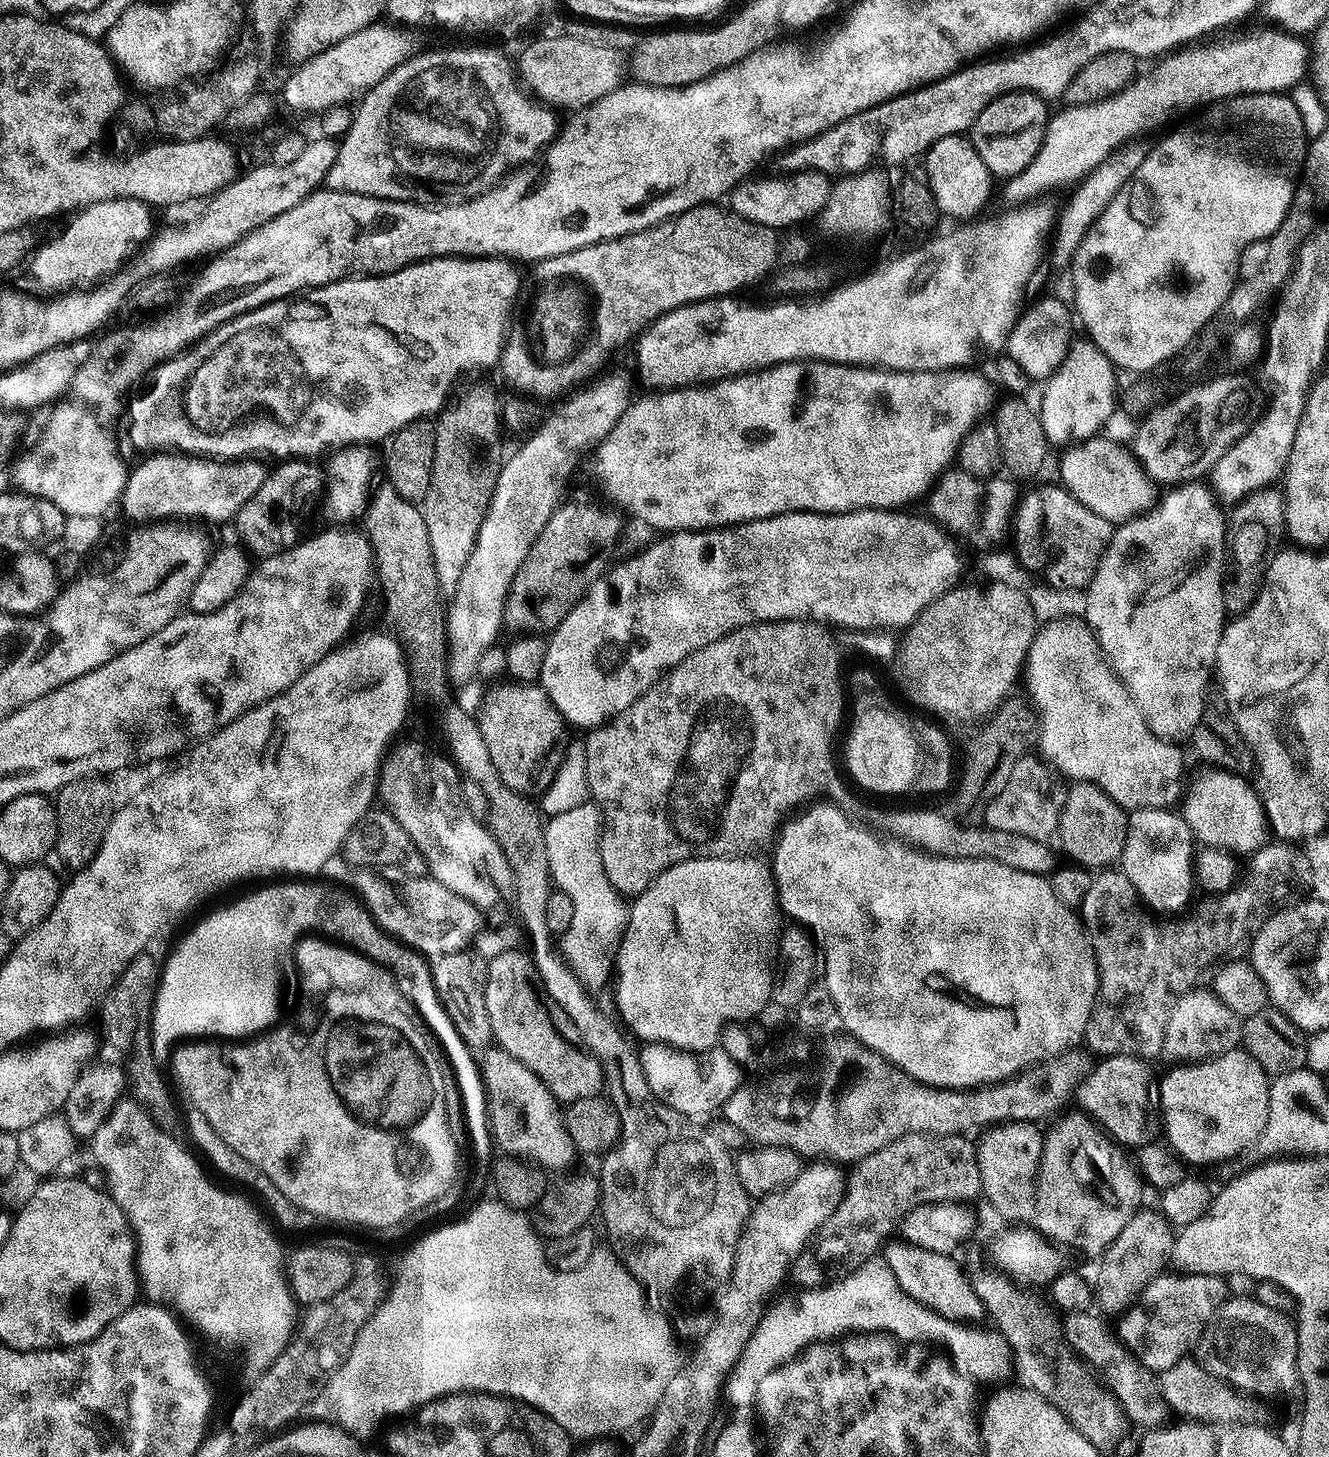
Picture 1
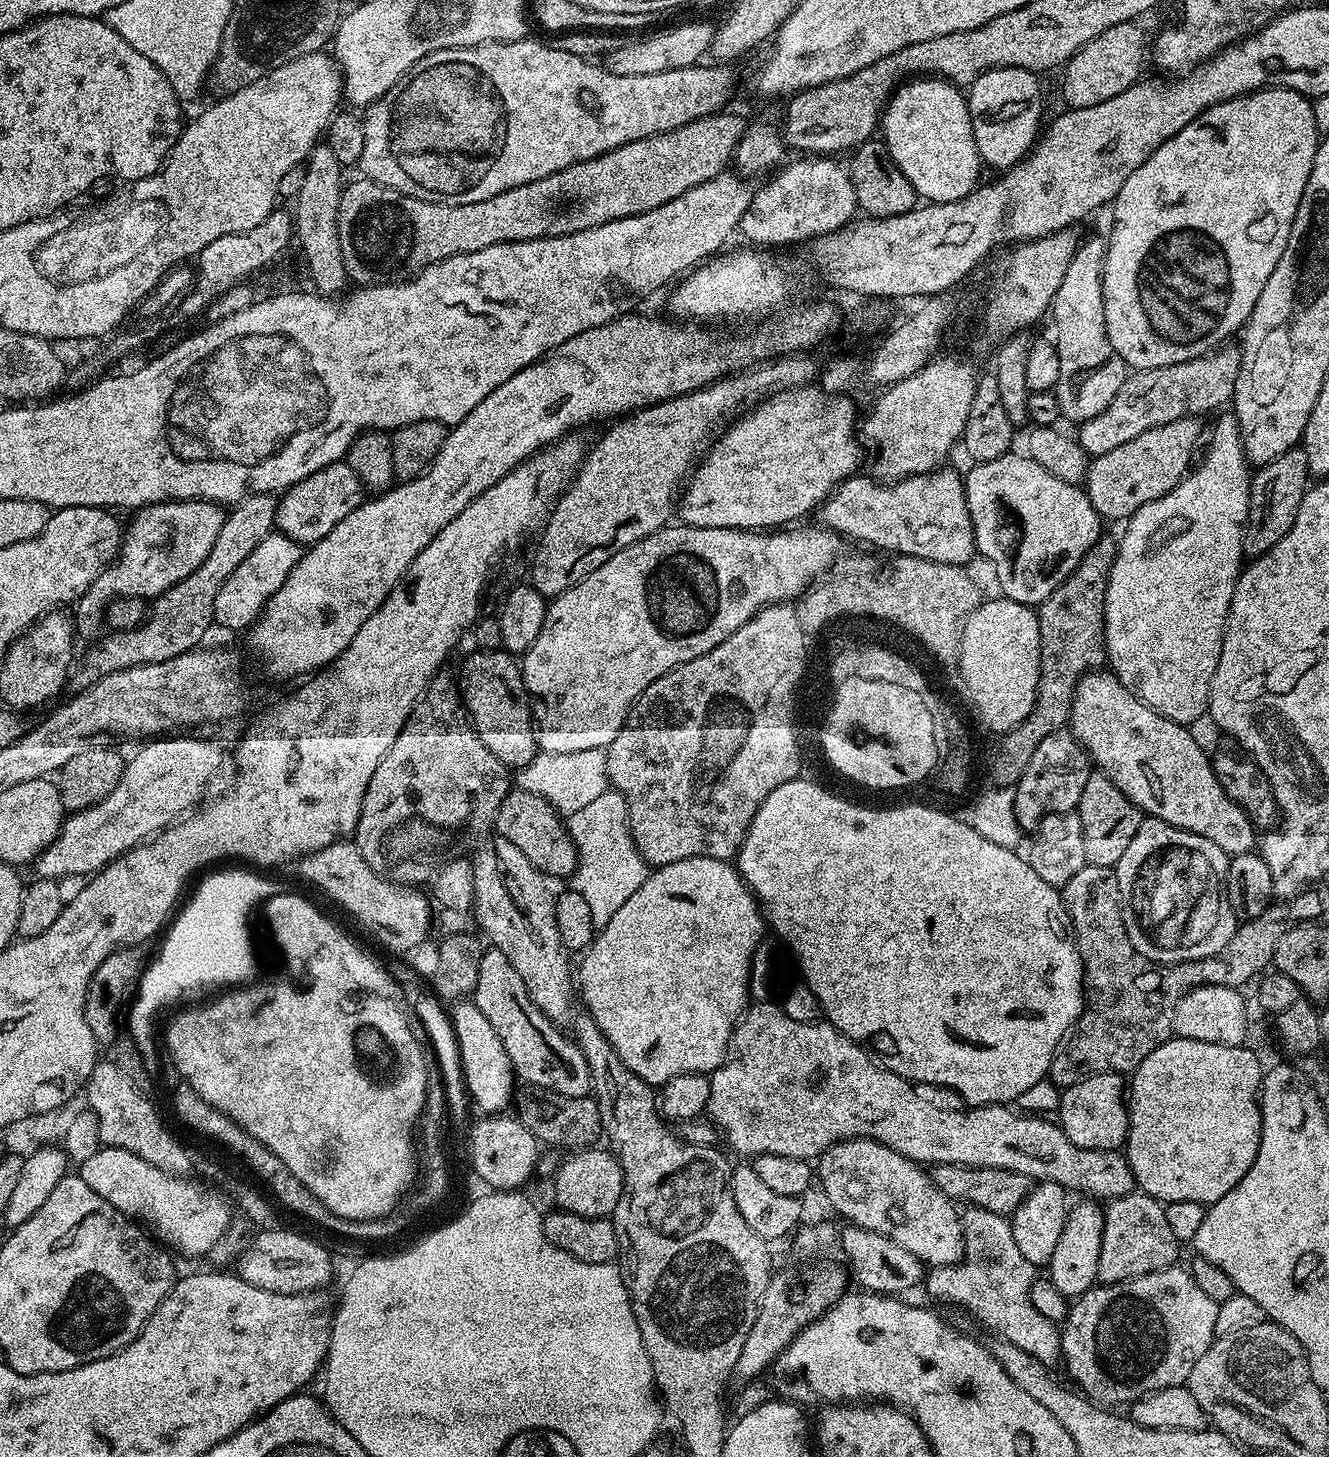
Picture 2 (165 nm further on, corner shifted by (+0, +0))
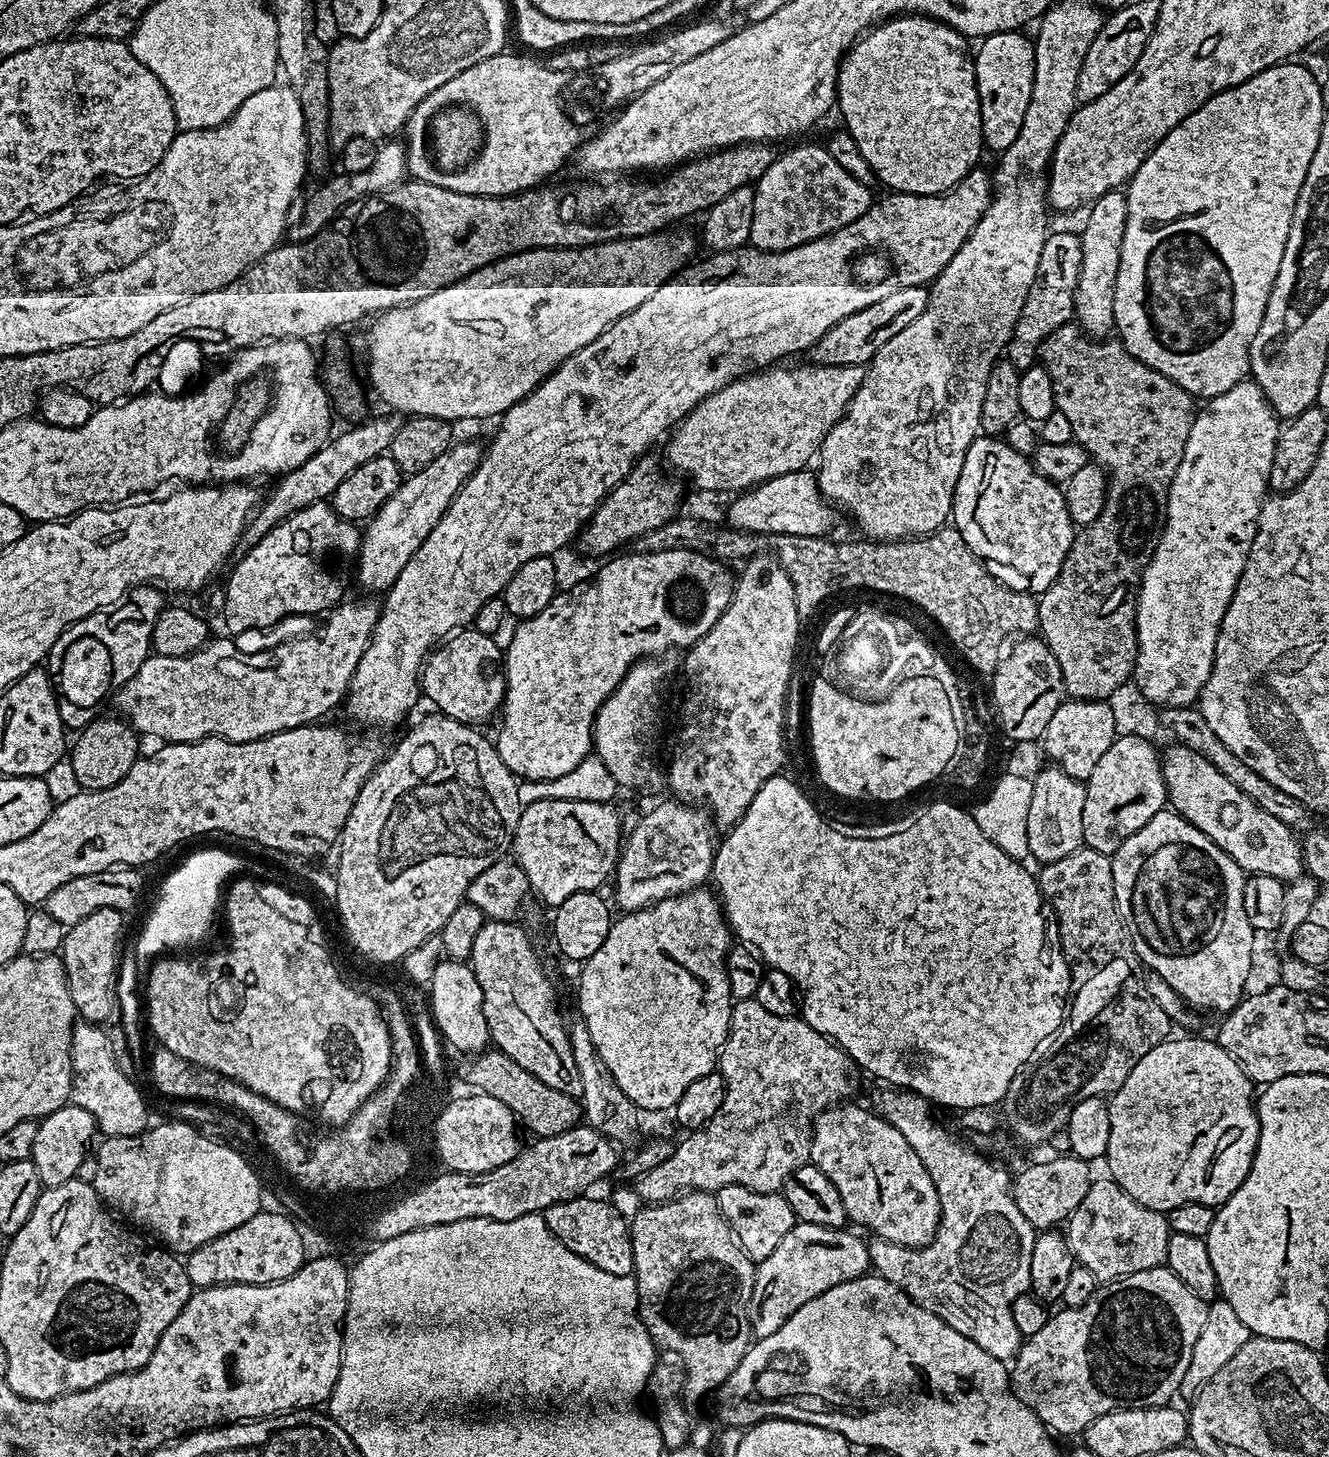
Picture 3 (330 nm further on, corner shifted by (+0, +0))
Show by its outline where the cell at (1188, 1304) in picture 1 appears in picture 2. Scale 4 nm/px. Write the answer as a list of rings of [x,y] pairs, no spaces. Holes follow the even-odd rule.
[[[1180,1266],[1163,1268],[1117,1284],[1100,1284],[1075,1297],[1068,1309],[1068,1317],[1060,1328],[1062,1364],[1072,1375],[1071,1383],[1089,1400],[1101,1406],[1128,1406],[1151,1392],[1187,1385],[1194,1362],[1206,1354],[1217,1337],[1217,1322],[1218,1304],[1194,1282],[1191,1271],[1184,1269],[1183,1272]]]

